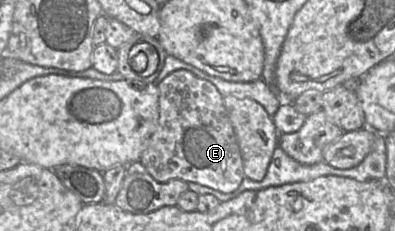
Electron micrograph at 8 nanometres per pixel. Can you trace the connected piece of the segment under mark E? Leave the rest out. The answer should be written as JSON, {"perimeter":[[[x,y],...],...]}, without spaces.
{"perimeter":[[[185,69],[171,72],[157,85],[157,127],[139,162],[161,183],[181,179],[222,193],[235,191],[245,173],[237,138],[224,105],[224,96],[211,82]]]}

